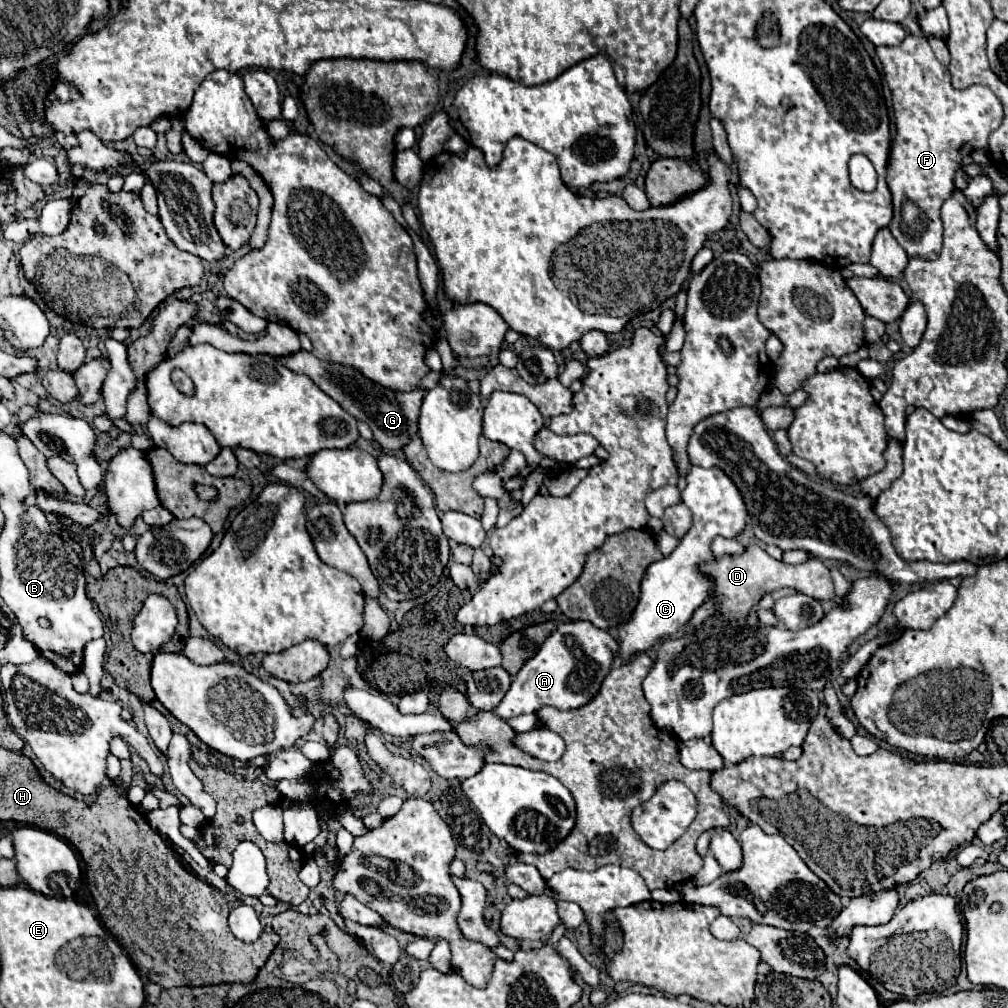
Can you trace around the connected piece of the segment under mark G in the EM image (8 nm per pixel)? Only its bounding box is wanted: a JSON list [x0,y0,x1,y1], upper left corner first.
[277,349,427,451]

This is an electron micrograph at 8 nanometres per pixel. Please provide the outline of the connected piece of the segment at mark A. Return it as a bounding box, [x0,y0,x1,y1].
[493,621,615,719]

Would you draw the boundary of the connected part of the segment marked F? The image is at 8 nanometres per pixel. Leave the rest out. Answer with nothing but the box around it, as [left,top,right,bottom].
[877,35,1003,261]

